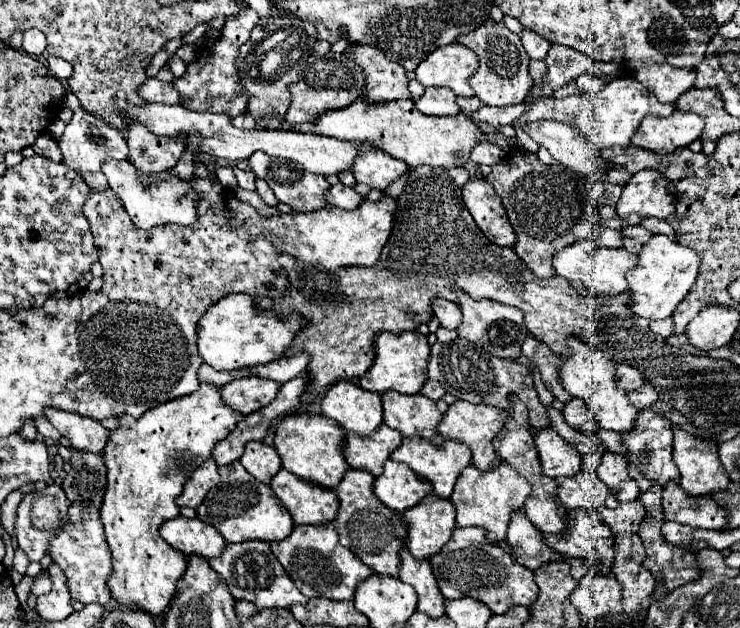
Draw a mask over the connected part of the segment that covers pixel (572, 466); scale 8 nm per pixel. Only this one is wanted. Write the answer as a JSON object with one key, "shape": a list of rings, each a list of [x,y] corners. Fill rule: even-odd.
{"shape":[[[542,428],[534,436],[542,472],[550,478],[562,478],[562,476],[574,476],[582,468],[580,452],[574,450],[570,444],[566,444],[554,430]]]}

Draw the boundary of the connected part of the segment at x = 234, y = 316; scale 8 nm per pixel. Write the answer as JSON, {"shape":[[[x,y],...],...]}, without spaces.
{"shape":[[[230,294],[210,306],[198,322],[198,354],[214,370],[240,370],[246,366],[278,360],[294,334],[302,328],[302,318],[290,316],[284,322],[270,314],[254,310],[254,298],[248,294]]]}

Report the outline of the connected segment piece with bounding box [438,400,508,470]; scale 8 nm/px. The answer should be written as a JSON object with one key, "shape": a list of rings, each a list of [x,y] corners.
{"shape":[[[456,400],[448,412],[444,414],[442,422],[438,424],[438,432],[448,440],[460,440],[470,446],[472,450],[472,464],[478,466],[478,470],[492,470],[500,464],[500,458],[492,446],[492,438],[504,428],[508,418],[508,412],[502,408],[494,408],[488,404],[470,404],[464,400]]]}

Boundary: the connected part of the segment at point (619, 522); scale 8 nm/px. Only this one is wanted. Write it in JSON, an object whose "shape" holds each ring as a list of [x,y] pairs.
{"shape":[[[632,500],[632,502],[620,502],[614,510],[602,506],[596,510],[598,518],[602,518],[614,534],[622,534],[622,532],[638,532],[640,522],[646,518],[646,508],[640,500]]]}

